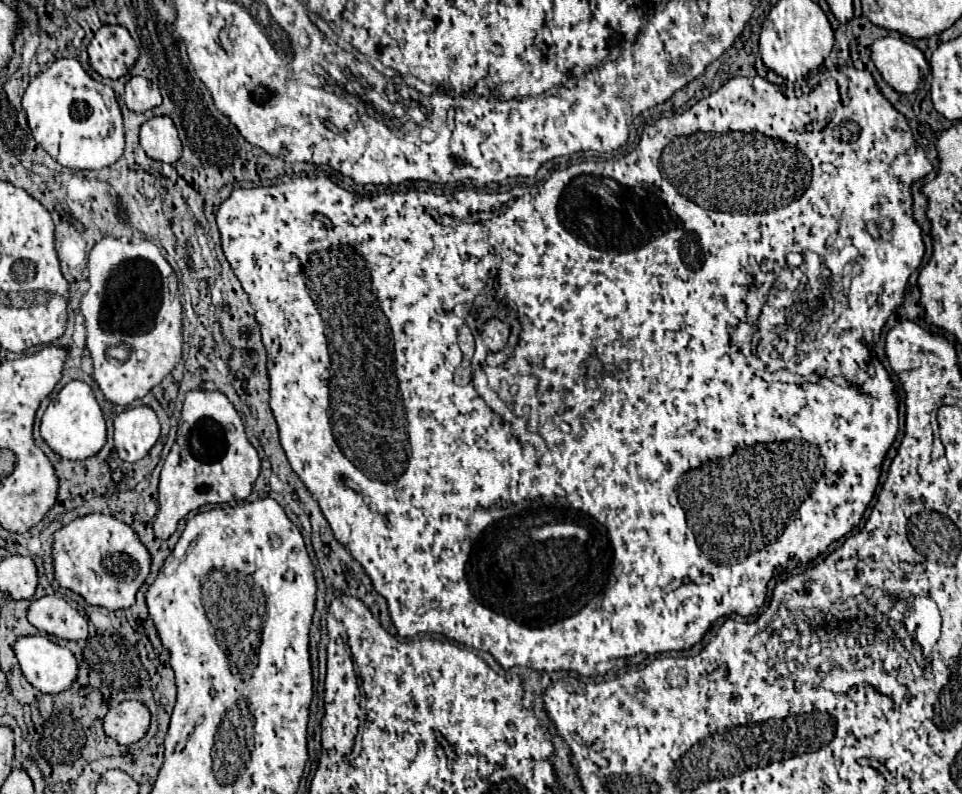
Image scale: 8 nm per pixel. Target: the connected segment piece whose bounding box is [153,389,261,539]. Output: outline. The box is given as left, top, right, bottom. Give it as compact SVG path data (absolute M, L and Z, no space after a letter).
M189 391L181 413L183 427L161 469L159 511L153 521L153 531L159 539L169 539L175 533L177 523L201 505L246 499L261 471L261 459L245 435L239 413L221 391Z

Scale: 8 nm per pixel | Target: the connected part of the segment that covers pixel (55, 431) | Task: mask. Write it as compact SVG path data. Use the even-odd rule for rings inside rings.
M69 381L45 409L41 419L45 443L65 459L87 459L105 445L105 419L93 389L85 381Z

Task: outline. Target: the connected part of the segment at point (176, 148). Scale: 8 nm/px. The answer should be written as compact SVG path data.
M157 115L141 125L141 147L151 159L175 163L181 157L181 139L169 115Z

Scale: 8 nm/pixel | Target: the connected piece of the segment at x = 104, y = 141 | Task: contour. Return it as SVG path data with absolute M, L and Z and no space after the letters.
M57 59L47 71L39 73L25 89L23 109L27 113L27 123L33 139L63 167L103 169L113 165L123 153L123 117L115 99L115 91L109 85L91 79L77 59Z

